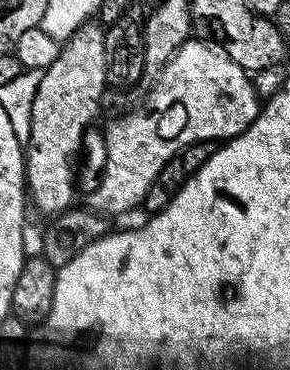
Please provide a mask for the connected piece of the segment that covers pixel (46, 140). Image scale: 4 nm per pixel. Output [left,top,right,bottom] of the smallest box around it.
[24,20,107,216]

